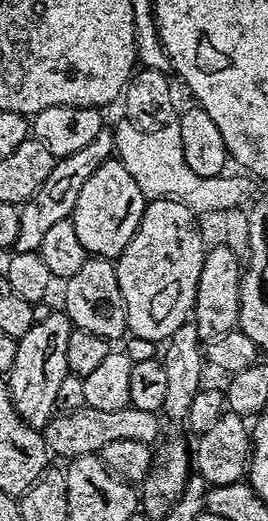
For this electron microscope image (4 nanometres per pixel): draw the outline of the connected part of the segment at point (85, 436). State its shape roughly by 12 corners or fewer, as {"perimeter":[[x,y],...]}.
{"perimeter":[[132,405],[58,412],[44,427],[55,459],[112,440],[159,441],[157,413]]}

